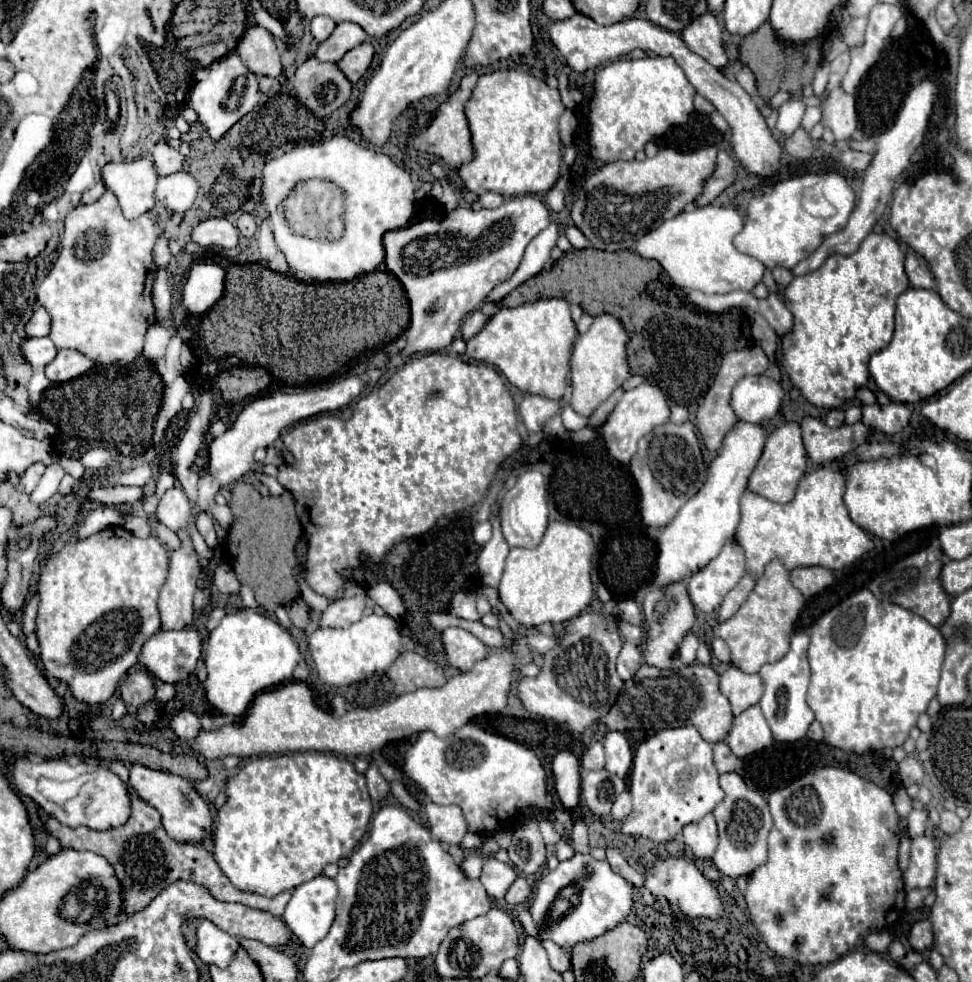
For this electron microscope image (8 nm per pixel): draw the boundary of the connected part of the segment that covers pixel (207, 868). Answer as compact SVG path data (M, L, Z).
M132 796L132 800L130 800L128 822L118 828L110 828L104 832L92 830L88 826L70 828L70 826L60 824L56 818L48 818L46 828L48 828L50 836L60 840L62 848L90 850L94 854L104 856L112 864L116 878L120 880L120 886L122 886L120 912L126 912L126 914L144 910L168 884L172 884L172 880L180 880L180 878L196 880L198 884L204 884L212 892L212 896L216 896L216 900L240 902L250 908L272 912L274 916L284 914L284 908L286 908L290 894L292 894L292 892L282 892L274 898L266 898L266 896L256 896L256 894L248 894L248 892L236 892L236 888L232 888L232 884L228 884L228 878L220 872L218 864L212 860L212 854L202 844L192 844L192 842L178 844L174 838L170 838L166 834L162 820L160 820L160 812L154 806L150 806L148 802L140 800L138 796Z

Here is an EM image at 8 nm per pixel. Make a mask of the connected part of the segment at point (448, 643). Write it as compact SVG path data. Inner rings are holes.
M446 628L442 632L442 642L448 662L462 672L472 670L478 660L488 656L486 644L482 644L476 636L462 628Z

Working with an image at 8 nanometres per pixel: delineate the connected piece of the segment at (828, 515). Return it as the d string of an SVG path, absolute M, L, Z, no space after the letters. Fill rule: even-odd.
M864 442L840 460L834 460L832 464L806 474L798 484L796 496L786 504L772 502L746 490L740 498L742 520L736 530L736 540L744 550L746 570L750 578L758 580L764 574L764 566L774 558L778 558L788 570L802 566L824 566L830 570L842 570L844 566L852 564L868 550L872 550L870 536L850 520L848 510L842 502L846 490L844 468L866 460L888 458L898 452L902 452L902 448L896 442Z

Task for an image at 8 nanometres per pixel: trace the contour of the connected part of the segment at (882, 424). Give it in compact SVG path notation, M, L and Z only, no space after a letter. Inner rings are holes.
M892 402L888 406L880 406L880 404L862 406L862 422L886 434L896 434L904 426L908 426L910 410L906 408L906 404L900 402Z

